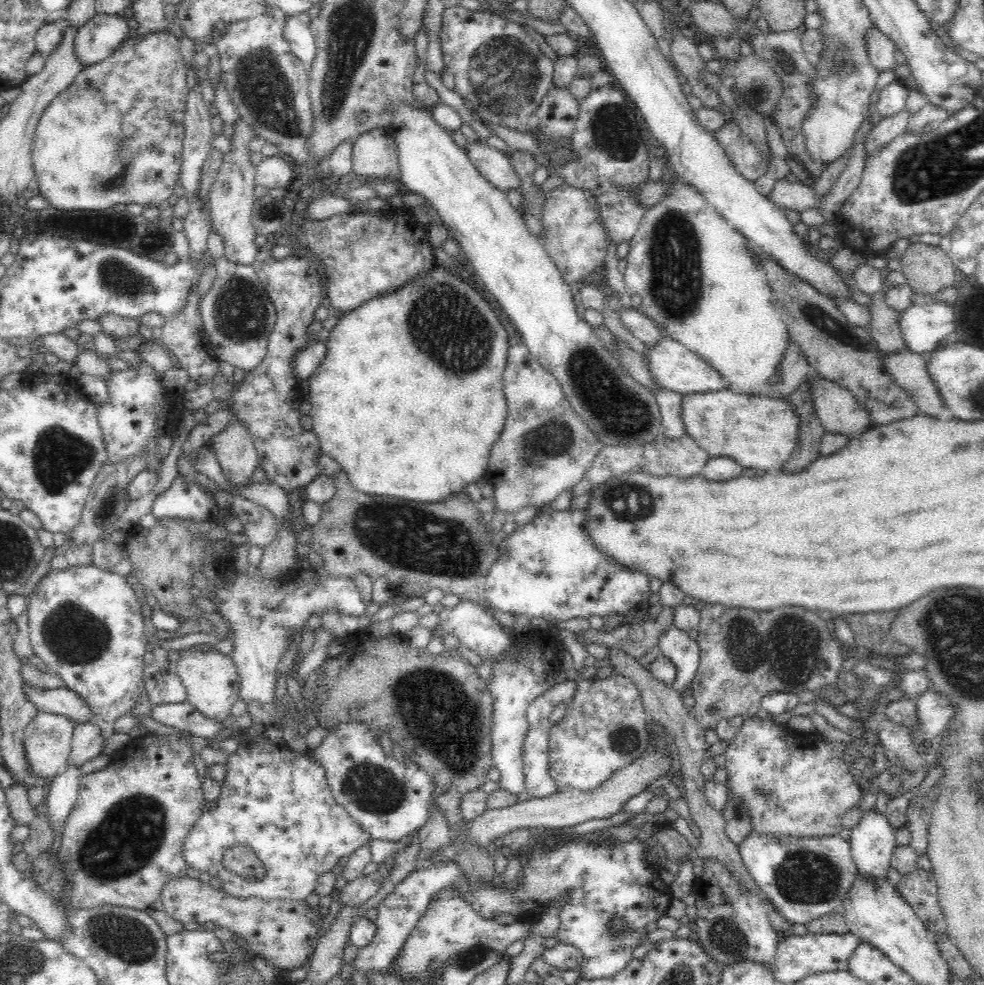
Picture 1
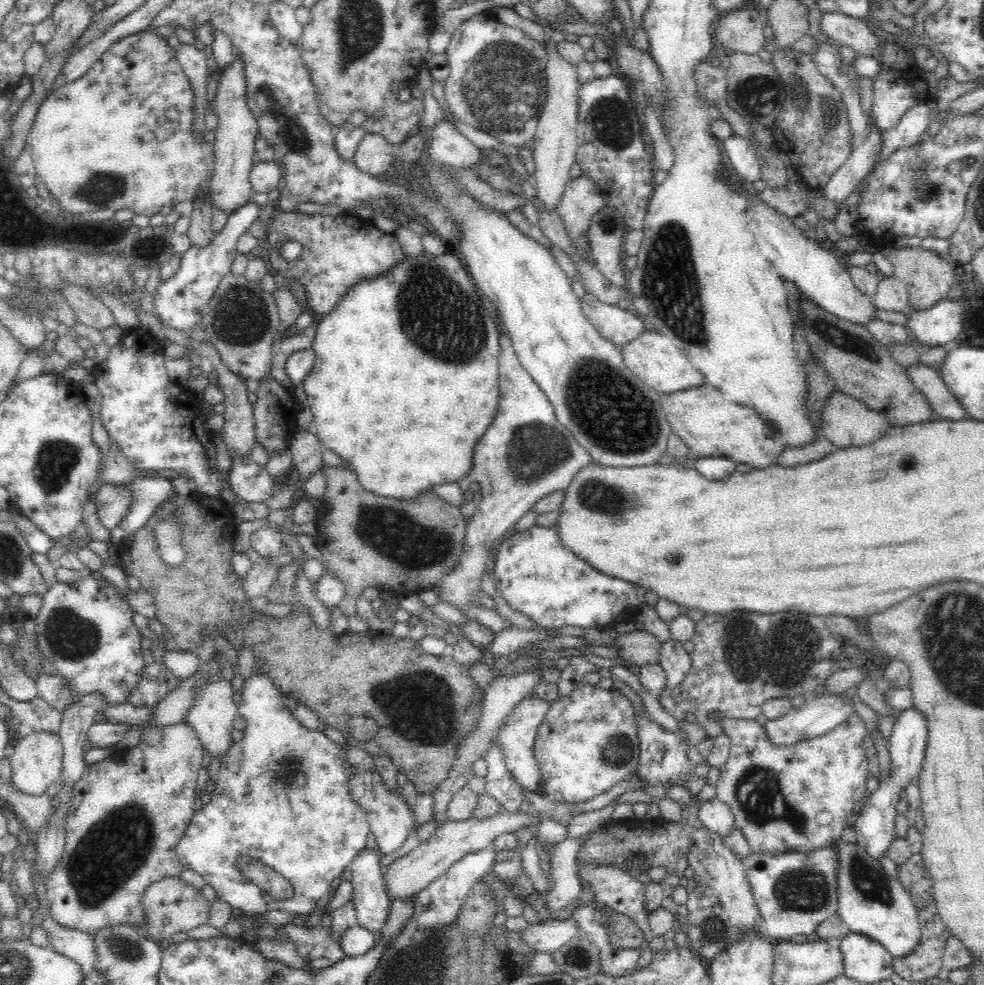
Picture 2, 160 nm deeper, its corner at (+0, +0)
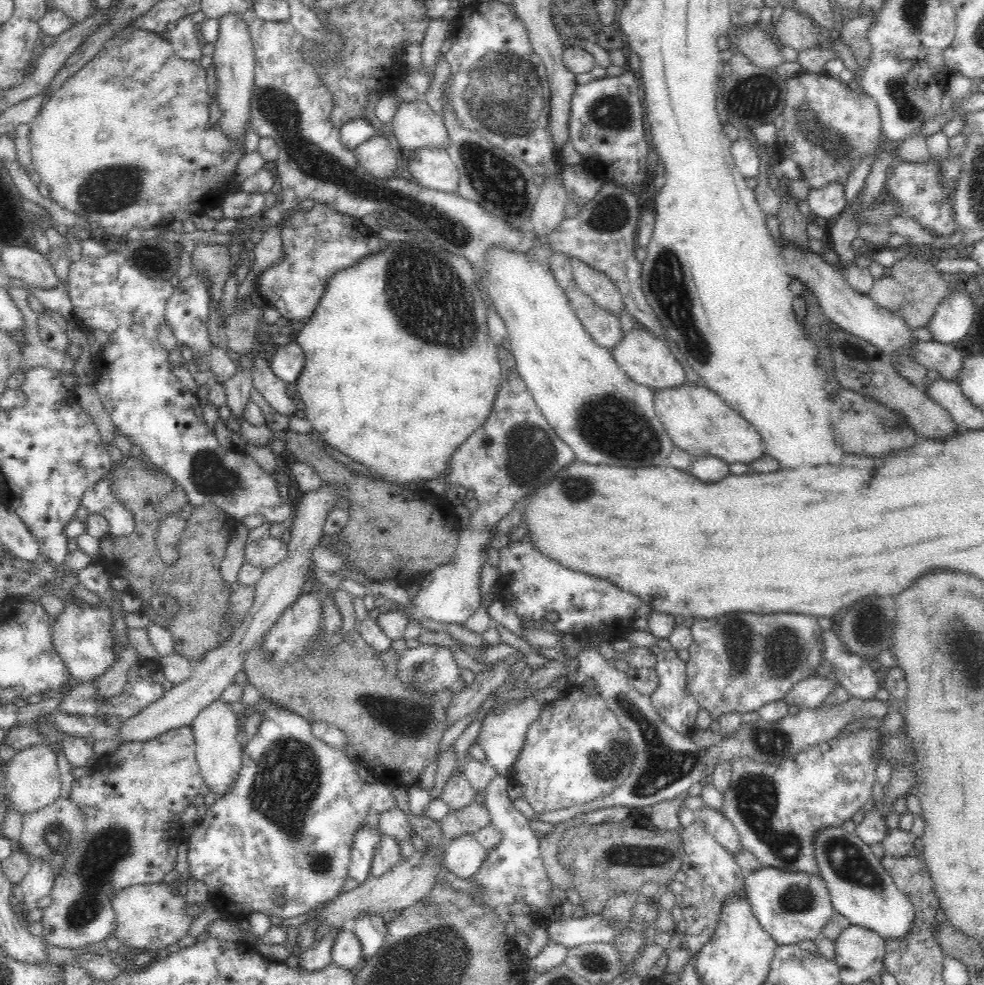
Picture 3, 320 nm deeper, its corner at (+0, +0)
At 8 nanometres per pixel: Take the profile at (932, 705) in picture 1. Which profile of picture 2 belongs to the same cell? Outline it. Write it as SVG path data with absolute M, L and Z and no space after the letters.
M910 708L895 717L893 730L888 738L890 769L887 774L881 774L879 786L874 792L869 792L867 801L862 807L853 829L856 831L857 842L868 854L880 858L885 854L890 844L895 840L895 820L898 812L897 804L905 799L905 788L918 777L926 748L926 719L920 711Z

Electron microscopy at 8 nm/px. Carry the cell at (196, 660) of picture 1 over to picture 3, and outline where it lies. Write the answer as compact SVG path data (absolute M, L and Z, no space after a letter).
M219 699L200 711L190 725L195 740L195 757L202 780L217 798L224 796L232 788L242 766L243 750L240 743L236 741L236 732L238 732L236 715L228 708L226 702Z

